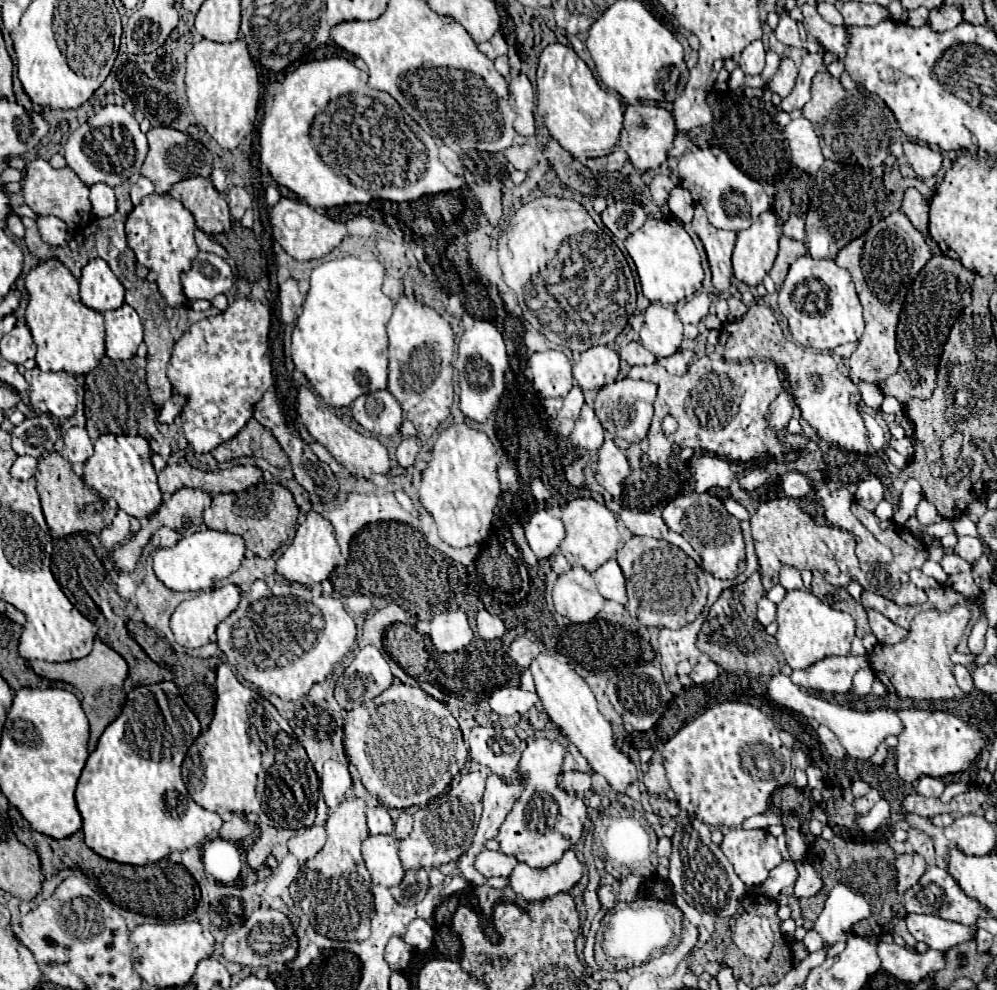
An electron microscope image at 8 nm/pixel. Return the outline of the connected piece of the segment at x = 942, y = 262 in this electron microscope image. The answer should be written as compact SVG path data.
M947 255L931 257L931 261L921 269L913 281L915 301L905 303L901 311L901 323L897 325L897 351L901 355L901 371L879 385L885 395L891 395L901 403L913 397L931 399L931 393L937 387L937 367L943 345L947 343L953 323L971 303L971 283L973 273L965 269L957 259L949 259Z

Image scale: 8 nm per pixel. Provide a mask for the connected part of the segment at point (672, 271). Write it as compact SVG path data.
M649 213L643 227L639 227L633 235L627 237L625 247L637 265L643 295L651 303L661 303L669 307L669 305L683 303L693 293L701 291L703 265L701 265L699 251L693 239L689 237L689 233L683 229L683 225L677 223L671 215Z

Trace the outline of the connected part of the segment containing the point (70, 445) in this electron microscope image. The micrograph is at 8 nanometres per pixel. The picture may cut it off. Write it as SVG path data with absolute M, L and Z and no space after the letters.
M71 427L65 437L65 457L71 463L85 463L93 455L93 443L85 431L85 427Z

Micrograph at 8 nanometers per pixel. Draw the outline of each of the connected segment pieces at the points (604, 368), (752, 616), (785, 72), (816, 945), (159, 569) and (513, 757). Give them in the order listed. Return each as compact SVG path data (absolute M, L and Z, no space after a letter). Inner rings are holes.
M609 345L591 347L579 353L579 357L573 363L573 379L583 391L601 389L603 385L613 383L617 375L619 375L619 357L615 349Z
M751 575L745 583L737 585L737 593L729 591L721 593L717 603L711 607L707 621L701 627L701 633L697 635L697 647L711 657L719 667L731 673L751 673L751 675L765 675L773 677L781 671L785 659L781 655L781 649L777 647L774 636L767 635L765 629L757 623L757 603L765 595L765 589L761 585L761 575ZM733 597L739 597L743 611L733 611Z
M789 57L781 59L777 73L769 79L769 89L781 97L787 97L793 91L793 83L797 79L797 67Z
M807 931L807 935L805 935L803 943L805 943L805 947L807 947L807 951L809 951L809 953L819 951L819 949L823 947L823 939L821 939L821 937L819 937L819 933L815 933L815 931Z
M213 529L197 531L189 537L183 537L171 549L157 549L153 555L155 575L173 591L203 591L215 581L221 581L235 573L245 555L245 541L233 533L221 533Z
M477 725L471 729L471 735L469 735L469 753L481 765L487 765L493 773L511 777L517 773L517 765L519 765L519 757L521 757L521 739L517 737L517 733L513 729L499 729L499 733L497 733L495 727Z

